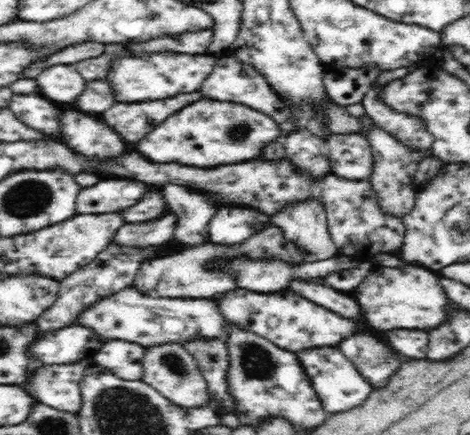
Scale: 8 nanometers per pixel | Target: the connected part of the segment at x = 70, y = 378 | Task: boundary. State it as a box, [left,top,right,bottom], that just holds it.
[24,359,95,416]

